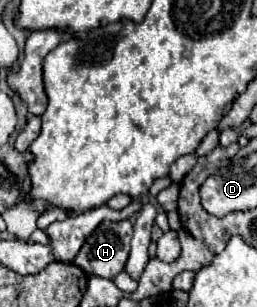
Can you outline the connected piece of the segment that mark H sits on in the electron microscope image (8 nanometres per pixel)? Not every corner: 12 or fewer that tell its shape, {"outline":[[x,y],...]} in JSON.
{"outline":[[104,220],[74,264],[114,278],[130,252],[130,220]]}

